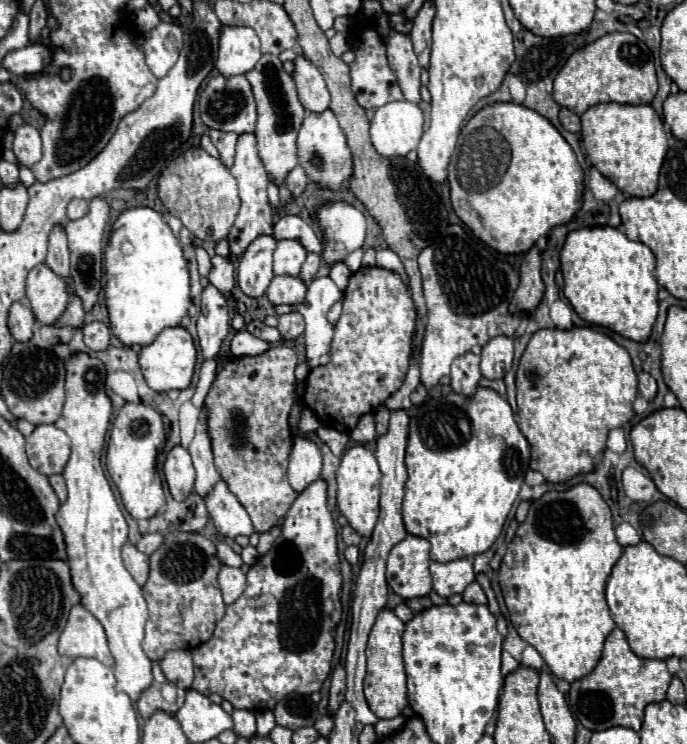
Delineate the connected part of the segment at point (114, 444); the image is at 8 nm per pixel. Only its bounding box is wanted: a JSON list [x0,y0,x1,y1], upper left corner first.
[106,404,164,520]

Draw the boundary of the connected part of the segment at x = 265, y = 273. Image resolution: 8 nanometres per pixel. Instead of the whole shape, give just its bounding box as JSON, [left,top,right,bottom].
[238,236,276,296]

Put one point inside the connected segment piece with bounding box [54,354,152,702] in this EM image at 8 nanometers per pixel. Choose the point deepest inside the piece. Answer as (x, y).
(94, 529)

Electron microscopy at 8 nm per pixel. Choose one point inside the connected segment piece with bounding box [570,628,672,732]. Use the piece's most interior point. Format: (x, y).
(615, 693)

